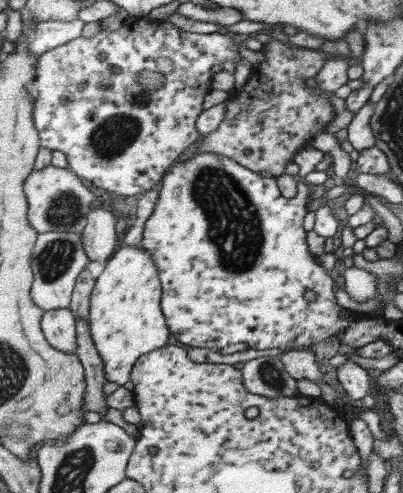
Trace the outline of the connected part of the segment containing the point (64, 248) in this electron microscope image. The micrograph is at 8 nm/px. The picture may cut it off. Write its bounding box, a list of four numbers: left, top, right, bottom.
[29,232,88,311]

